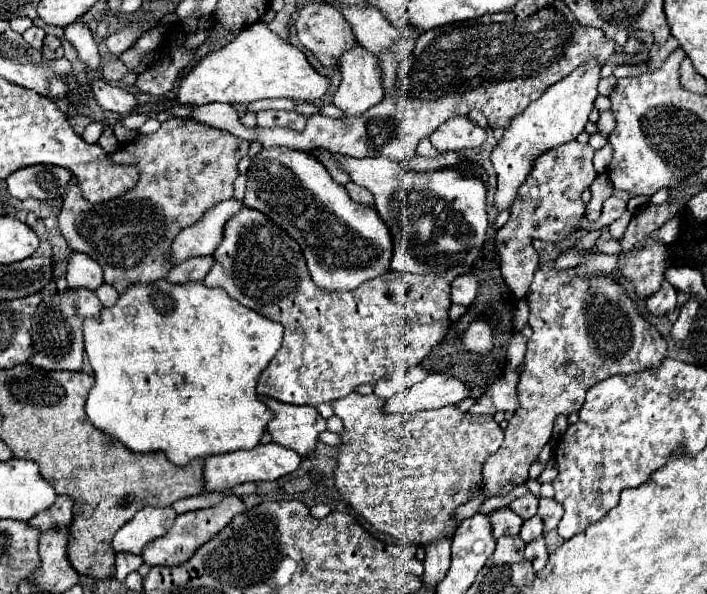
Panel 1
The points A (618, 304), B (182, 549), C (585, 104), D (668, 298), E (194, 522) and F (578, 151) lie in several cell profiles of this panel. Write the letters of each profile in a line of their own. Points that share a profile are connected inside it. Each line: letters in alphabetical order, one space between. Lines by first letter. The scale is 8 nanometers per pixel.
A
B E
C
D
F

